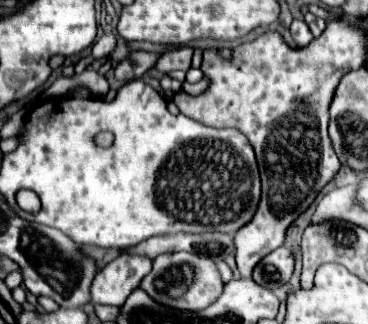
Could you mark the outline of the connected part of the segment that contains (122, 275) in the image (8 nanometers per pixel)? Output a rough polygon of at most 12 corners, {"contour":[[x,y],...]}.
{"contour":[[120,254],[92,282],[92,304],[122,306],[152,270]]}

